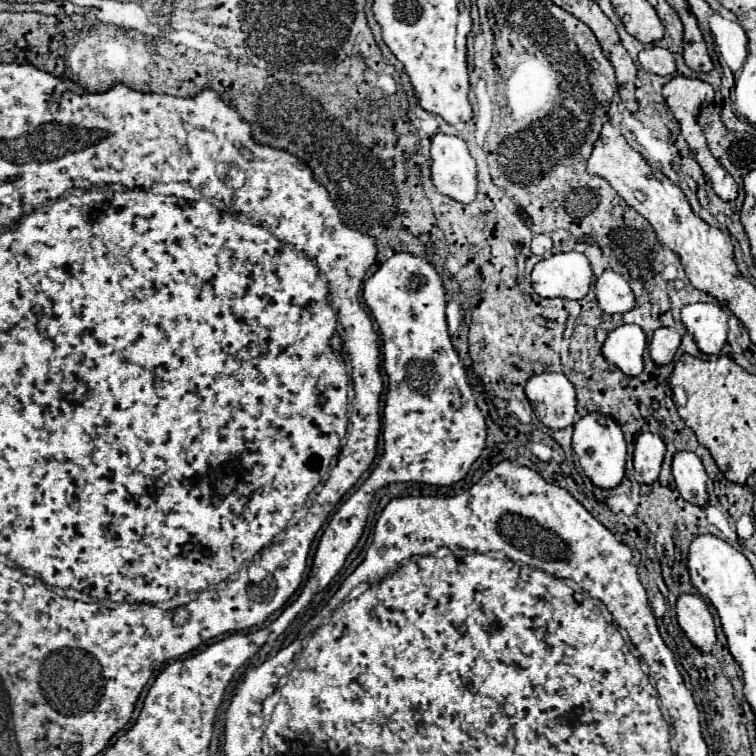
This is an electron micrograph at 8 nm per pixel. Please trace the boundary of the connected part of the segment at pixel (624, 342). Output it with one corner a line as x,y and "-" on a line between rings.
621,325
613,329
603,343
603,357
619,367
627,377
643,373
643,351
647,337
637,325

